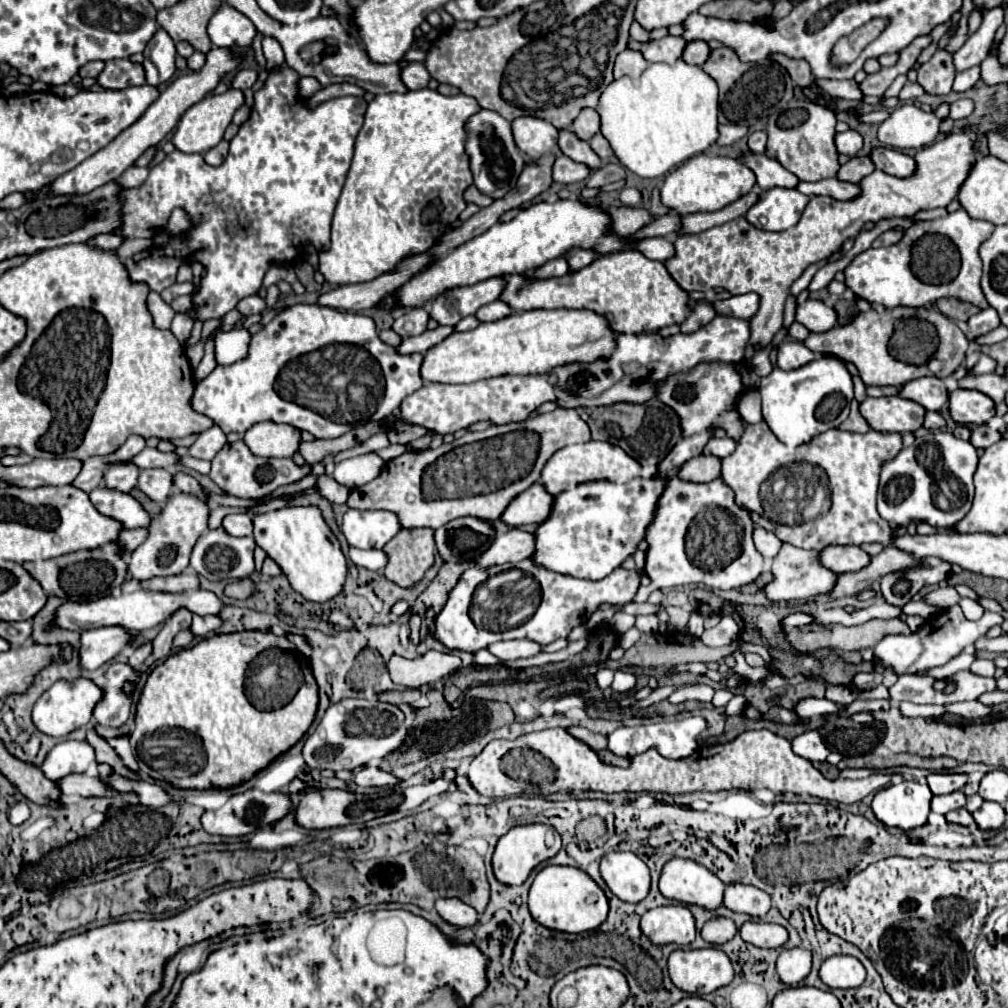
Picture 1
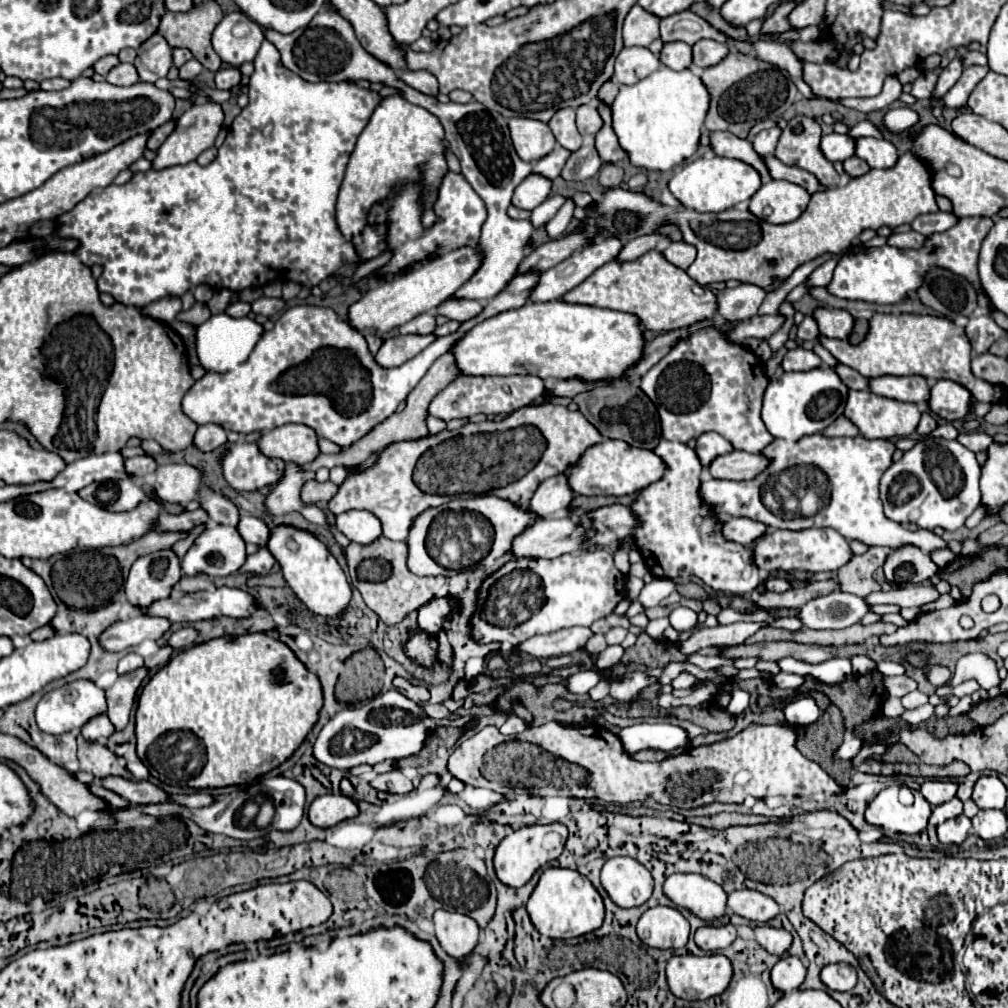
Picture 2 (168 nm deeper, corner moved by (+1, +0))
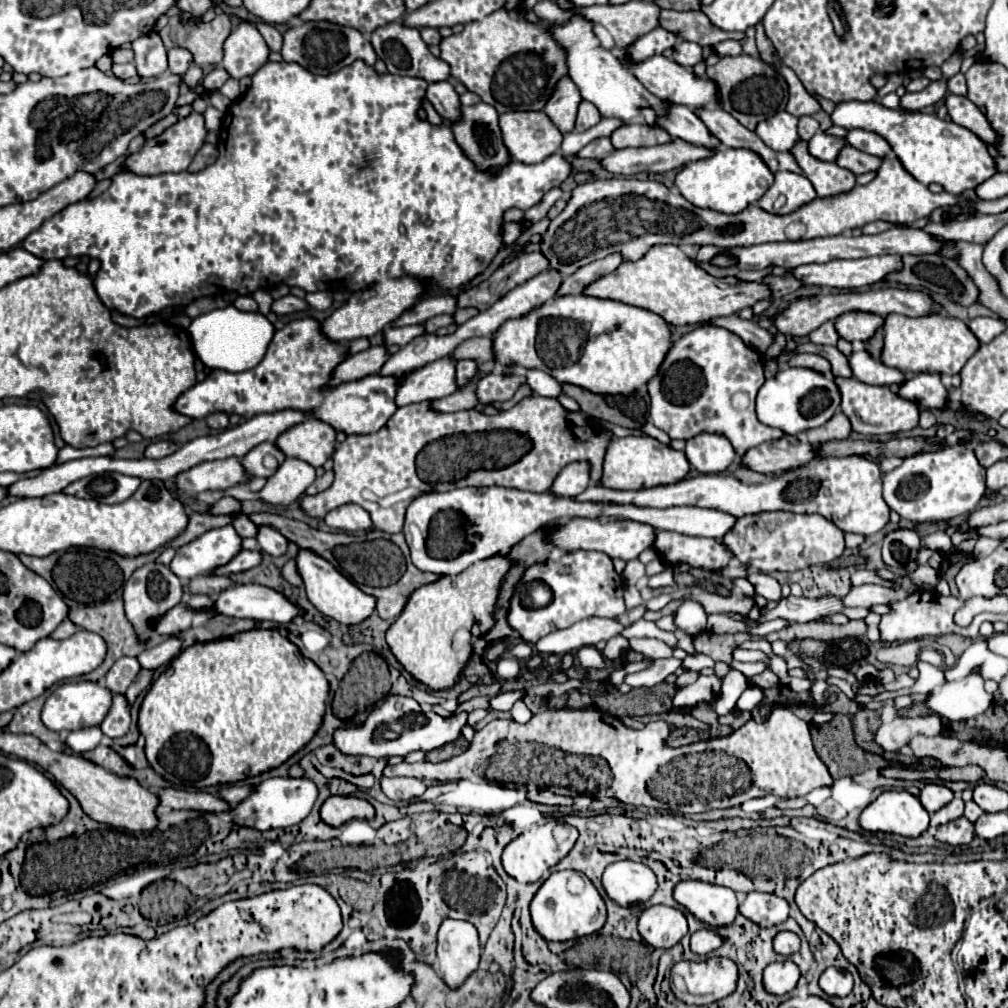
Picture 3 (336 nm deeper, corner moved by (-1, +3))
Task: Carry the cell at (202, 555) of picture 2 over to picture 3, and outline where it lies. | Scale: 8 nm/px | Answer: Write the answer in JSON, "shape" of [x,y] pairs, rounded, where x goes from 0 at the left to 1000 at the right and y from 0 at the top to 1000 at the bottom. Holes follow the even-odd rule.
{"shape":[[[226,520],[214,526],[206,526],[194,536],[175,544],[175,552],[169,565],[177,573],[192,573],[196,569],[208,569],[210,565],[226,560],[240,546],[240,534]]]}

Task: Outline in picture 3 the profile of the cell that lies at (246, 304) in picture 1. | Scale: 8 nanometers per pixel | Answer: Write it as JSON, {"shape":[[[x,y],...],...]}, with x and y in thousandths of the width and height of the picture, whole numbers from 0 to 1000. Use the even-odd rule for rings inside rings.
{"shape":[[[290,292],[286,294],[280,294],[278,298],[272,298],[270,300],[270,310],[280,313],[280,312],[288,312],[288,310],[294,310],[294,308],[304,308],[306,302],[300,298],[300,296],[294,296]]]}

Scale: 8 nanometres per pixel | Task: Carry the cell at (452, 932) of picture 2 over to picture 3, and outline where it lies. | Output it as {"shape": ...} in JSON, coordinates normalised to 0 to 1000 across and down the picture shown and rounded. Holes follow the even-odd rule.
{"shape":[[[442,911],[435,923],[435,968],[454,980],[472,960],[476,952],[474,923],[462,913]]]}

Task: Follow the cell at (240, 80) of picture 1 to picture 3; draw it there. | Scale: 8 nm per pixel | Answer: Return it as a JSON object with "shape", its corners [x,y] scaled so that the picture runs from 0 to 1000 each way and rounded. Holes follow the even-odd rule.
{"shape":[[[214,65],[208,69],[206,75],[202,75],[200,83],[204,85],[204,89],[212,89],[212,87],[218,87],[226,77],[228,77],[228,73],[220,65]]]}

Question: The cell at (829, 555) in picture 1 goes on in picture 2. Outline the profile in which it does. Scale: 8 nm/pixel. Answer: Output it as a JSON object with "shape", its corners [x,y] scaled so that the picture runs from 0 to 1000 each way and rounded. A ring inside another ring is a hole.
{"shape":[[[764,525],[746,541],[748,561],[756,566],[829,566],[845,555],[841,537],[827,525]]]}

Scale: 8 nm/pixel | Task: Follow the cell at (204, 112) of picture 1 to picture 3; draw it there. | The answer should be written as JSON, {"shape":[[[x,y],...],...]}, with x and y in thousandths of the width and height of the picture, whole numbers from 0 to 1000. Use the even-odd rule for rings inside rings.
{"shape":[[[188,111],[185,117],[181,117],[179,121],[175,121],[167,129],[163,129],[159,135],[145,139],[143,147],[137,153],[127,155],[125,165],[129,171],[141,173],[141,175],[153,175],[153,173],[163,173],[163,171],[181,171],[188,165],[190,157],[200,147],[204,133],[206,133],[206,129],[202,123],[202,115],[196,111]]]}

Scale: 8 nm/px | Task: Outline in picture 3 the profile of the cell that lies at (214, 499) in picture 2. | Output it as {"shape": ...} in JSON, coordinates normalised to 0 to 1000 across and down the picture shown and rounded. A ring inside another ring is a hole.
{"shape":[[[230,508],[228,510],[230,514],[232,514],[232,518],[230,518],[230,522],[232,522],[232,526],[240,532],[240,534],[246,534],[246,532],[254,532],[254,520],[246,514],[246,512],[242,512],[240,508]]]}

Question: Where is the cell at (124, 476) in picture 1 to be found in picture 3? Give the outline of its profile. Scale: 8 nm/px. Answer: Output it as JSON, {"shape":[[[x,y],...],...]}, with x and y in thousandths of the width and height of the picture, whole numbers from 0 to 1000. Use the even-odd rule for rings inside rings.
{"shape":[[[161,437],[161,438],[151,438],[151,440],[145,444],[143,454],[153,454],[153,456],[157,456],[157,454],[163,454],[163,452],[171,450],[173,446],[175,446],[175,440],[171,440],[171,438],[165,438],[165,437]]]}

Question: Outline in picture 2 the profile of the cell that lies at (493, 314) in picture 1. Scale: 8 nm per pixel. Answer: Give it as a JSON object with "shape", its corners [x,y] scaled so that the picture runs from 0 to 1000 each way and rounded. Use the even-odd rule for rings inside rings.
{"shape":[[[444,295],[442,299],[438,299],[433,305],[435,313],[440,313],[444,316],[452,316],[456,320],[472,314],[476,309],[478,309],[478,301],[476,299],[454,299],[450,295]]]}

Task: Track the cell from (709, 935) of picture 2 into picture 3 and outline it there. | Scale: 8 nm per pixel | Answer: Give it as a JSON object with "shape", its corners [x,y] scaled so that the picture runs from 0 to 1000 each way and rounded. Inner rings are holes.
{"shape":[[[704,921],[690,923],[690,925],[687,927],[687,933],[685,933],[687,944],[690,944],[690,946],[694,946],[694,948],[698,948],[698,946],[714,940],[716,937],[718,937],[718,931],[712,929],[712,927],[710,927],[708,923],[704,923]]]}

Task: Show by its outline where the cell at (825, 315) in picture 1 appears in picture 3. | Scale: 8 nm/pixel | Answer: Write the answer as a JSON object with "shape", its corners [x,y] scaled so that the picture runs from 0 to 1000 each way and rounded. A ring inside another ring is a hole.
{"shape":[[[841,310],[835,312],[833,315],[829,315],[827,323],[829,329],[833,331],[833,335],[841,337],[841,339],[849,339],[849,337],[861,337],[873,323],[875,323],[875,315],[869,312],[861,312],[861,310]]]}

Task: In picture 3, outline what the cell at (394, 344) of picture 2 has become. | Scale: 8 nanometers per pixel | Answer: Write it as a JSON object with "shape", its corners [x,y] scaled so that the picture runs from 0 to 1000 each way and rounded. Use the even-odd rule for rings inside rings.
{"shape":[[[383,341],[369,343],[361,349],[349,351],[333,365],[333,371],[329,373],[327,381],[333,383],[343,377],[353,377],[353,375],[359,375],[365,371],[375,371],[385,355],[387,355],[387,349],[383,347]]]}

